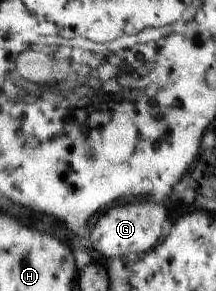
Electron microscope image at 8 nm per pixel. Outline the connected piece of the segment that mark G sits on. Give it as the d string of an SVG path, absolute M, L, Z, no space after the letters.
M145 201L145 203L117 205L117 207L111 207L97 221L95 229L91 231L91 243L107 259L115 259L115 257L121 257L121 255L127 255L127 253L137 253L139 255L143 251L149 251L157 243L165 219L167 219L165 207L161 207L157 203Z

